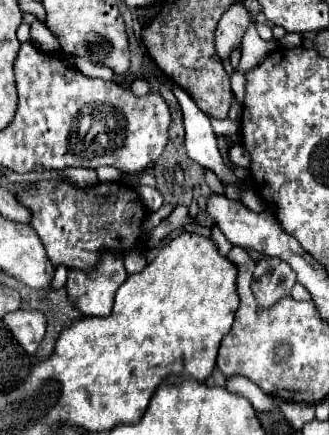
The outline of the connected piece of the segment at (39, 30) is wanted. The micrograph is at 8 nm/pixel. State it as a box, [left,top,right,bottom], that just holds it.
[32,19,58,53]

